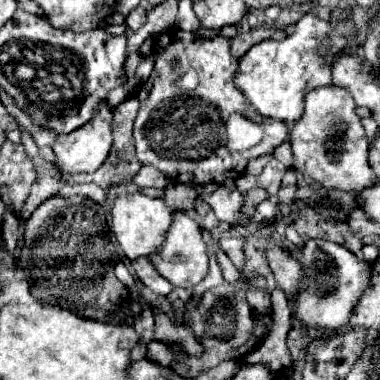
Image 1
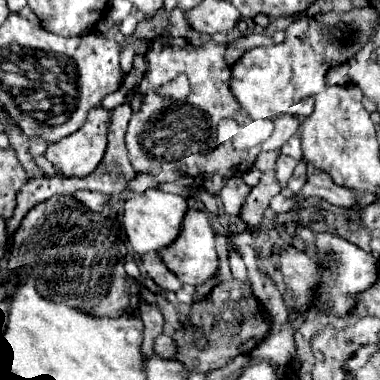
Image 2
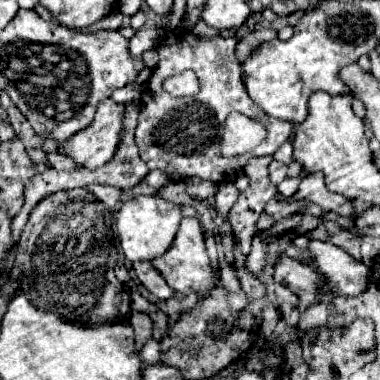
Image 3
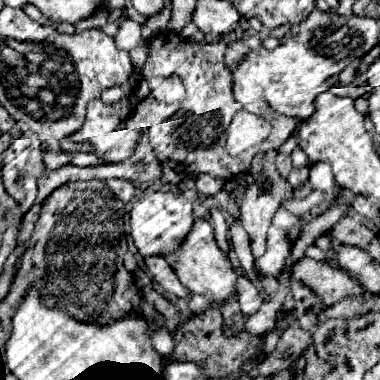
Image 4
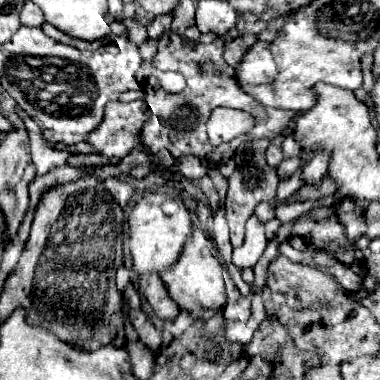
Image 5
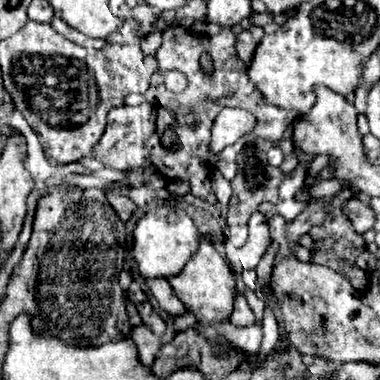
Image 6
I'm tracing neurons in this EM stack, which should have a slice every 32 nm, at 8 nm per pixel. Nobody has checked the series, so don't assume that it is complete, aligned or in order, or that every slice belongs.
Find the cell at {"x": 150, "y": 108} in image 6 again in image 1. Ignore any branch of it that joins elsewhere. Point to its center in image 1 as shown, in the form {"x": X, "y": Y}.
{"x": 82, "y": 151}

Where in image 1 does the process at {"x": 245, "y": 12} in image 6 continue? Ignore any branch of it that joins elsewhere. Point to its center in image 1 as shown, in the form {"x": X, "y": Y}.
{"x": 223, "y": 9}

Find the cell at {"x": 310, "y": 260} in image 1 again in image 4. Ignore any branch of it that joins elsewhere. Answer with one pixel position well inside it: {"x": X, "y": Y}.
{"x": 375, "y": 278}

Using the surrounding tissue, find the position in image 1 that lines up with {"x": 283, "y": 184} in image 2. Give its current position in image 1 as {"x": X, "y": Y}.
{"x": 274, "y": 190}

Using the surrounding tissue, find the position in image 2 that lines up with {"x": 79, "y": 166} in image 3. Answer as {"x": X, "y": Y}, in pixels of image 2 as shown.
{"x": 70, "y": 172}

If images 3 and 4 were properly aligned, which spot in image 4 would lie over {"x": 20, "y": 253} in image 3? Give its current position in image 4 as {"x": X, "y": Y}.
{"x": 33, "y": 243}

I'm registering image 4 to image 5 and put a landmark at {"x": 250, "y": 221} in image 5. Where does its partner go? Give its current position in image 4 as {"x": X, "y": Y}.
{"x": 271, "y": 228}

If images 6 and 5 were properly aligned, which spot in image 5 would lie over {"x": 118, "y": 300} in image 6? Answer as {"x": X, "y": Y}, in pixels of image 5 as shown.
{"x": 112, "y": 306}

